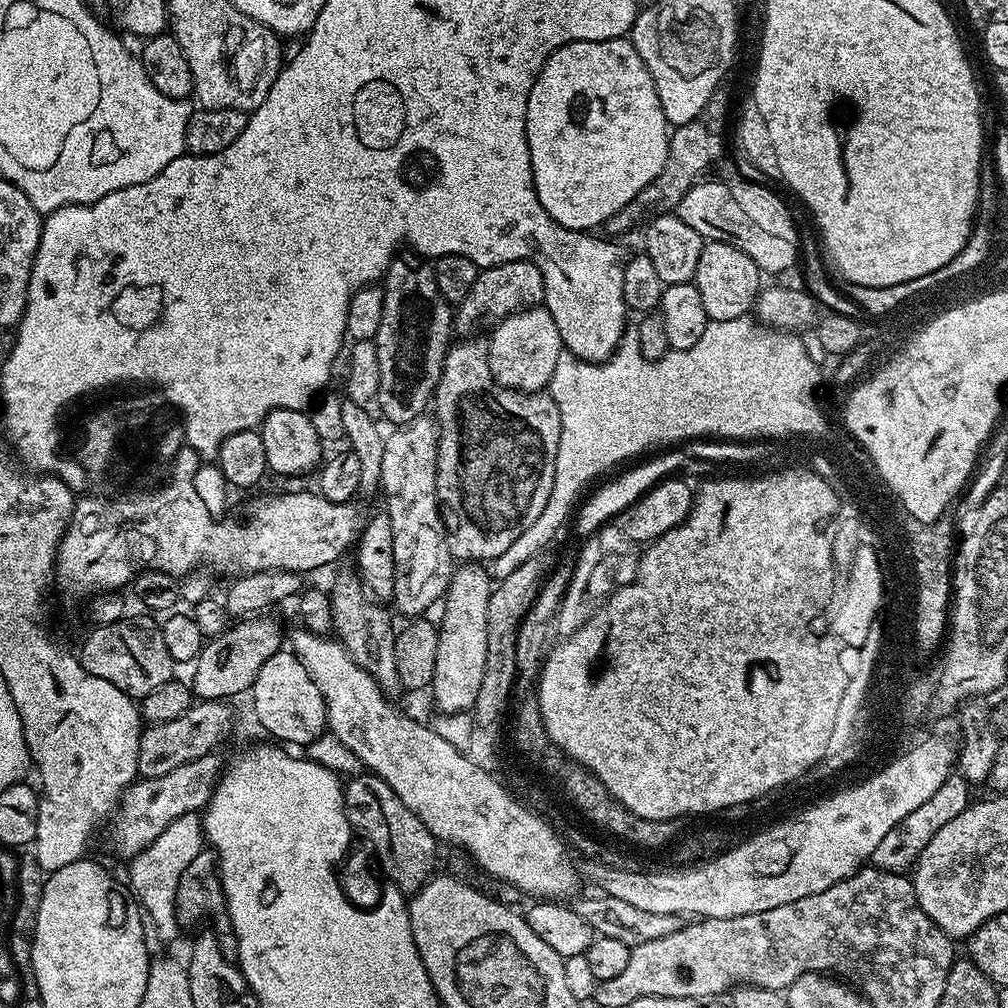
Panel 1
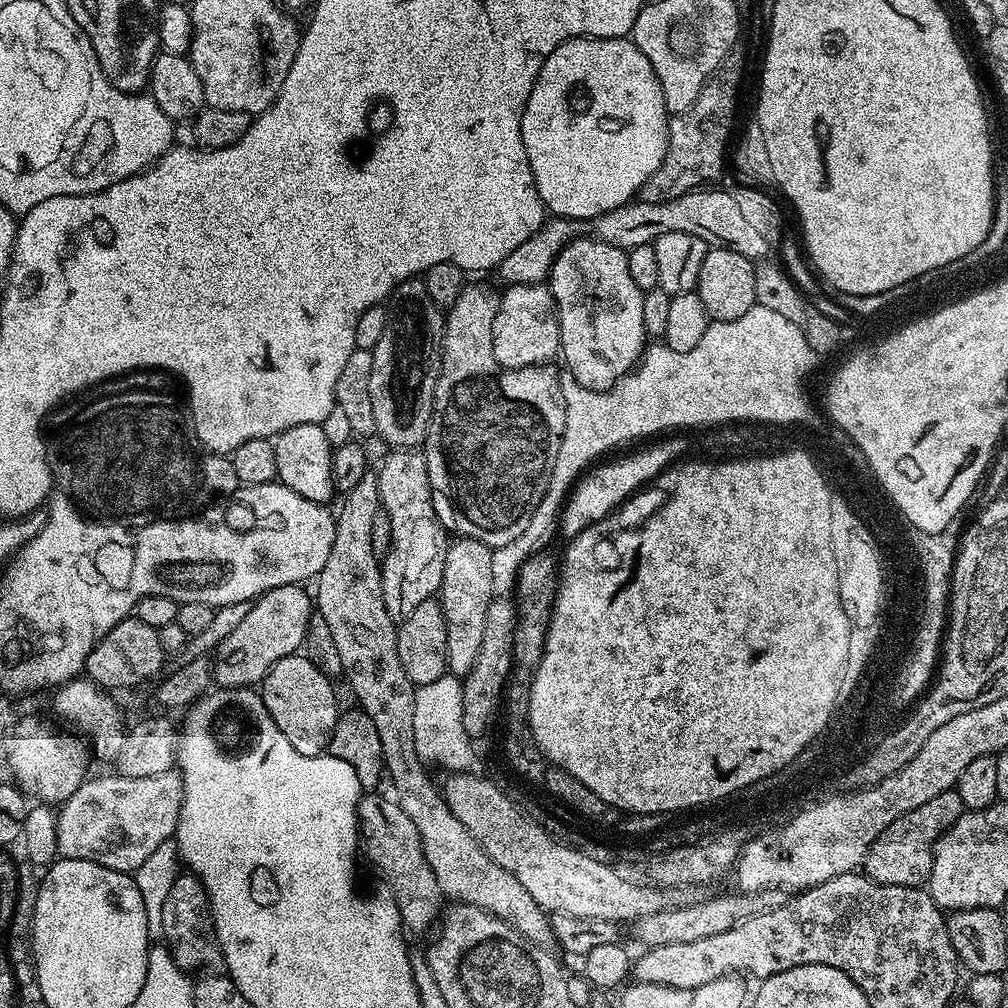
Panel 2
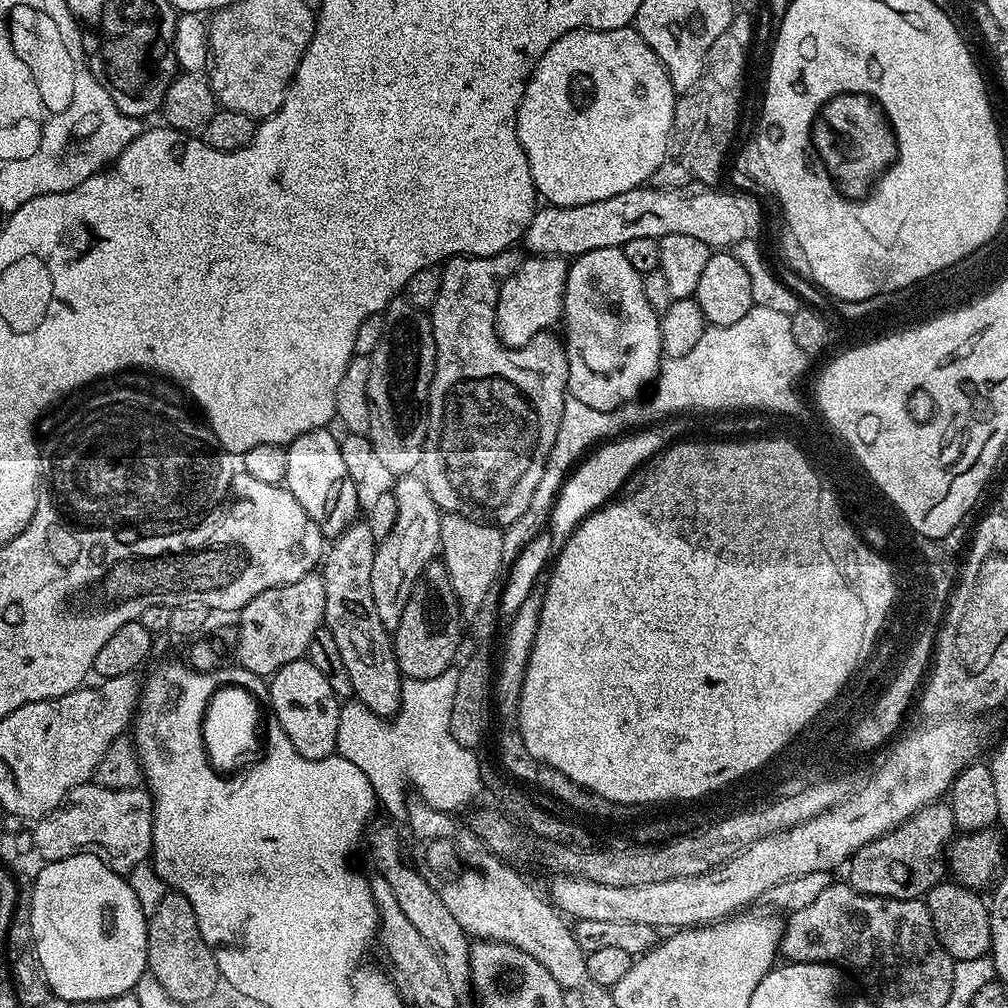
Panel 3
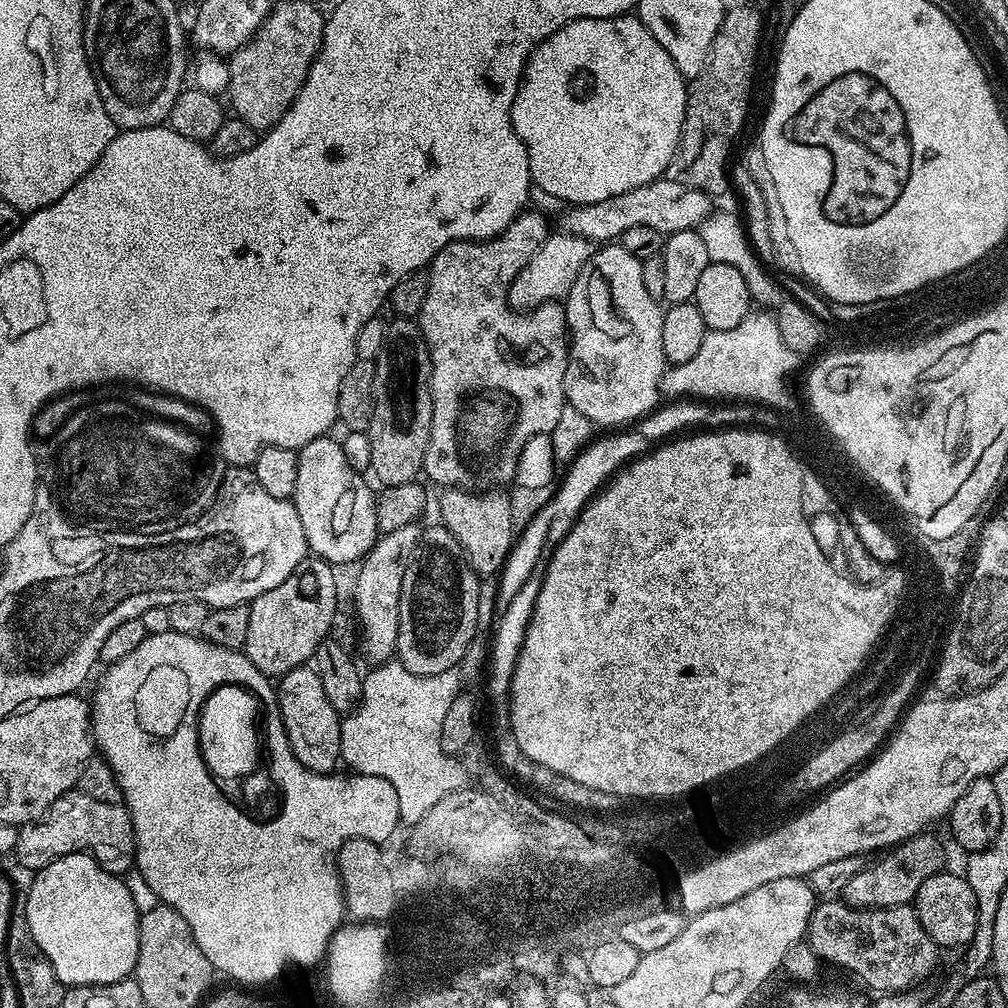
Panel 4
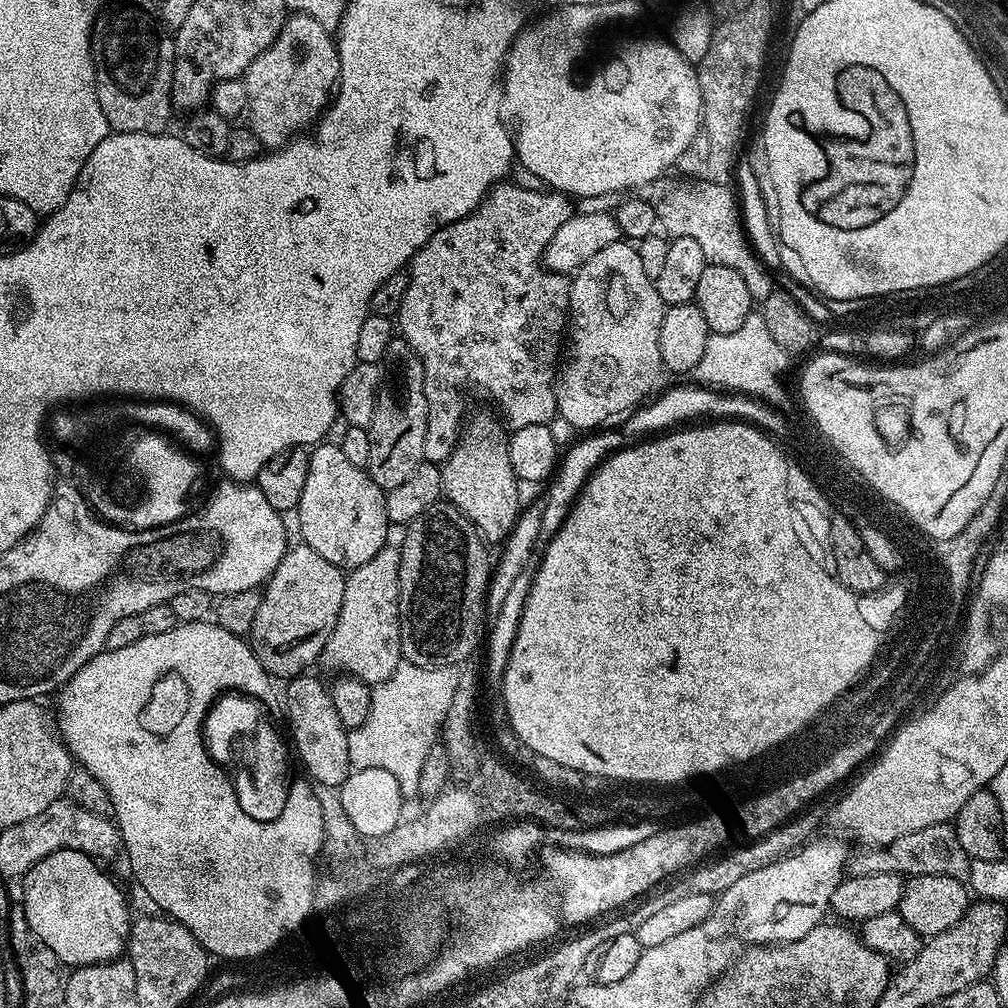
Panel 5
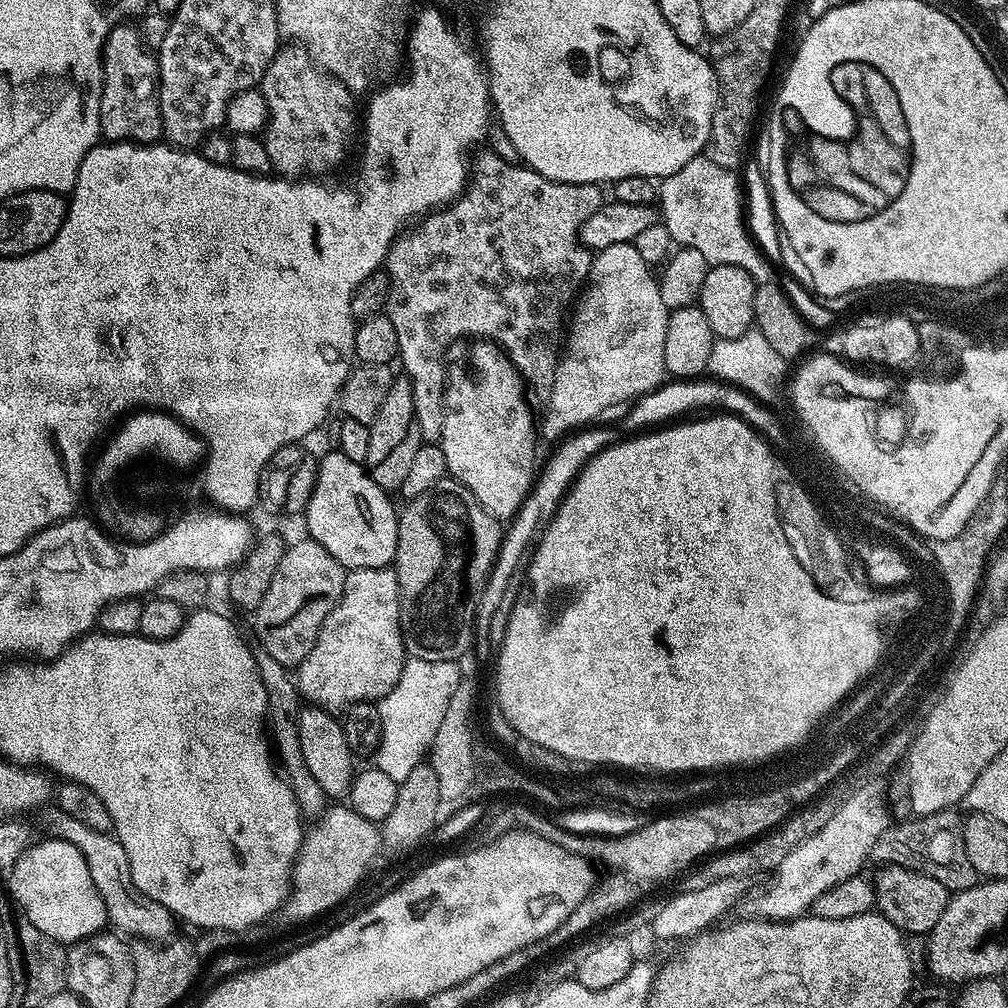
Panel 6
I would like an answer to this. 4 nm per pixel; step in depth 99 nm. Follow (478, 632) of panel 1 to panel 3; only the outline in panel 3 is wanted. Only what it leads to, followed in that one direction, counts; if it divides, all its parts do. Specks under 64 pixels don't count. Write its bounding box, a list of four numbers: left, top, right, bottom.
[440,512,505,618]

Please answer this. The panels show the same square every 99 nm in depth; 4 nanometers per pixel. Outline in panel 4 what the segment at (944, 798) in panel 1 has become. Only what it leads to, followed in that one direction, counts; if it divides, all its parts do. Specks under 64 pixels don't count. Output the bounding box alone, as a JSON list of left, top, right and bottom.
[842,830,944,908]

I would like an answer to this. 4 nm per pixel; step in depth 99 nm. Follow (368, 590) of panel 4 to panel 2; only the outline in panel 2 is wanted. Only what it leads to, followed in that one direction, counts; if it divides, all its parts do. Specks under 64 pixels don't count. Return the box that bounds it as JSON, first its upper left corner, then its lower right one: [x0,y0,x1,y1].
[375,450,450,621]

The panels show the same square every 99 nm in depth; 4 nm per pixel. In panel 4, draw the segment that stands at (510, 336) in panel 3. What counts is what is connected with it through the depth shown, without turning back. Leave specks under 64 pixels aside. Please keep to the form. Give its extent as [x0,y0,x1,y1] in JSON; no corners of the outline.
[508,230,593,310]

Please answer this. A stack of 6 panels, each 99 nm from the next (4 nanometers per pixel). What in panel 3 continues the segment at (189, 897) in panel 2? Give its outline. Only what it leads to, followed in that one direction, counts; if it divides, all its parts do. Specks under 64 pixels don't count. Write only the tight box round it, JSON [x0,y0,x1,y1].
[148,891,220,1006]

